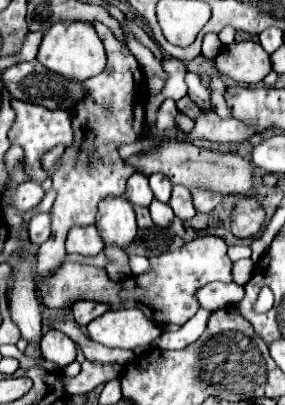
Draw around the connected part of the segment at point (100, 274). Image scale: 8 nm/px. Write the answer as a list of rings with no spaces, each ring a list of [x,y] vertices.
[[[198,237],[184,247],[164,253],[158,257],[152,257],[152,269],[144,275],[130,277],[126,281],[112,281],[104,269],[90,267],[90,265],[78,265],[78,263],[64,263],[64,267],[58,267],[52,275],[46,279],[36,281],[36,295],[40,304],[47,308],[62,309],[70,299],[74,297],[86,297],[92,301],[108,303],[112,309],[122,309],[122,307],[138,307],[138,301],[148,305],[150,319],[154,323],[186,323],[196,311],[198,311],[198,301],[194,293],[204,287],[210,281],[222,281],[230,283],[232,281],[232,261],[226,255],[228,245],[220,237]]]

